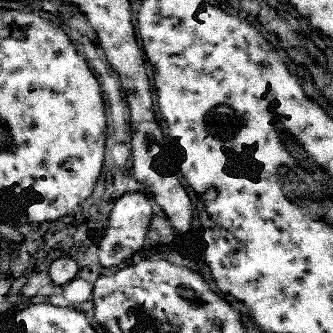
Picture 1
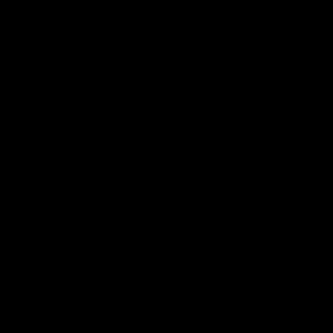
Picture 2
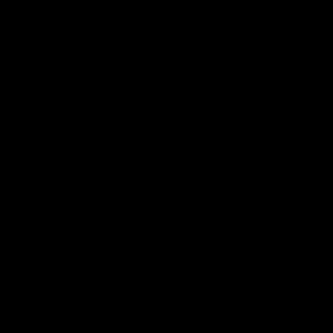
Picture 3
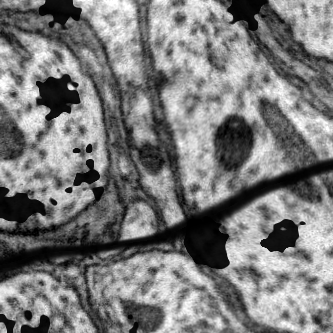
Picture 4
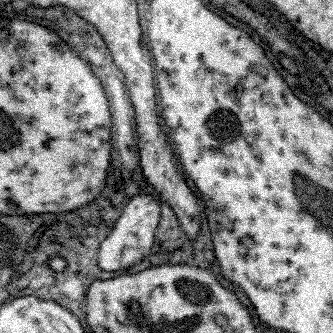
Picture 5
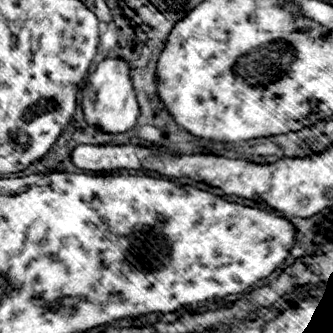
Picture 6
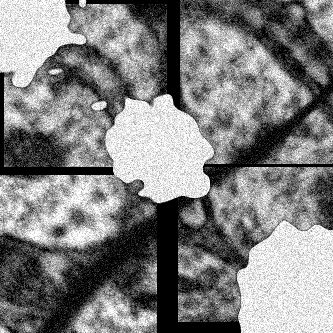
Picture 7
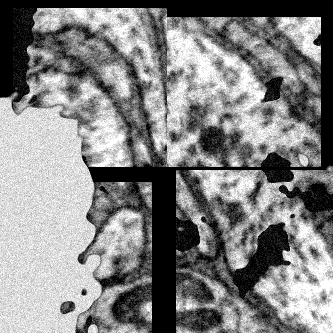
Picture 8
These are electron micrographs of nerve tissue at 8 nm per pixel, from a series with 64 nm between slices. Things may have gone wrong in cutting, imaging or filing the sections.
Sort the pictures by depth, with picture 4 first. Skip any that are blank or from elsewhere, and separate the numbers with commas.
4, 1, 5, 8, 7, 6

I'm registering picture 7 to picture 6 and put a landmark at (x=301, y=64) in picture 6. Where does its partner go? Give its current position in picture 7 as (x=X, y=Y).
(x=25, y=129)

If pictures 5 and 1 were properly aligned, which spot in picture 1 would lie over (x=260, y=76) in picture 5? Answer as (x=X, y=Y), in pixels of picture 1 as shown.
(x=267, y=73)

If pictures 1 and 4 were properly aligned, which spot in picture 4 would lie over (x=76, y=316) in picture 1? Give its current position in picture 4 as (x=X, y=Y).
(x=68, y=294)

